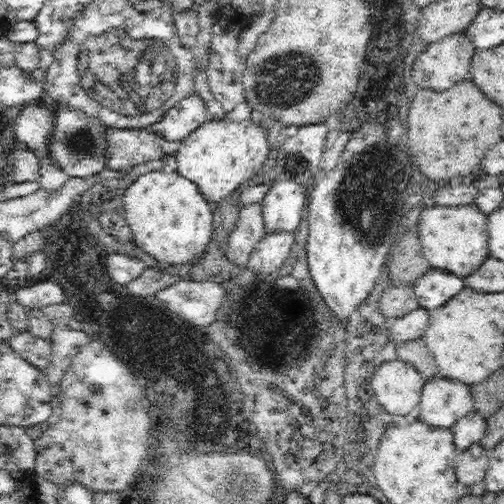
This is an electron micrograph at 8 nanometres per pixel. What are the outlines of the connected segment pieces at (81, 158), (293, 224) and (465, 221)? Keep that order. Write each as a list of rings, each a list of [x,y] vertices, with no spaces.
[[[57,108],[55,131],[53,132],[52,159],[69,176],[88,176],[96,174],[105,164],[105,125],[90,120],[68,108]]]
[[[292,181],[271,183],[270,190],[258,203],[265,236],[295,233],[301,223],[306,204],[305,186]]]
[[[426,208],[418,218],[418,245],[430,268],[447,271],[461,279],[470,276],[489,256],[486,249],[488,230],[487,217],[478,208]]]

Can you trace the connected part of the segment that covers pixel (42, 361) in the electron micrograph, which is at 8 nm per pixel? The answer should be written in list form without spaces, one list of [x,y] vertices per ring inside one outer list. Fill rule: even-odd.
[[[28,330],[16,332],[10,342],[10,347],[16,356],[43,372],[46,371],[47,364],[50,364],[51,342],[38,338]]]

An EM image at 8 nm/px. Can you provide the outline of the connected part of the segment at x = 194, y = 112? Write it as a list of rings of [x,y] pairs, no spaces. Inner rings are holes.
[[[197,95],[176,104],[164,114],[164,117],[150,125],[150,130],[162,140],[182,140],[202,124],[208,115],[203,101]]]

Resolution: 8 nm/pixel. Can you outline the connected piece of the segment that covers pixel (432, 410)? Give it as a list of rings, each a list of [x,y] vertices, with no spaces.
[[[438,374],[423,386],[420,415],[417,421],[424,426],[450,430],[458,420],[473,411],[469,386],[448,380]]]

